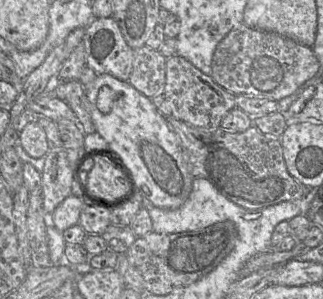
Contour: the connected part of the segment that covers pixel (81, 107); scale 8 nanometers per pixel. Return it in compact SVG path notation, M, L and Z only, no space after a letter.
M73 81L55 90L55 97L65 101L75 114L85 135L96 133L93 124L90 104L85 95L85 89L79 81Z

